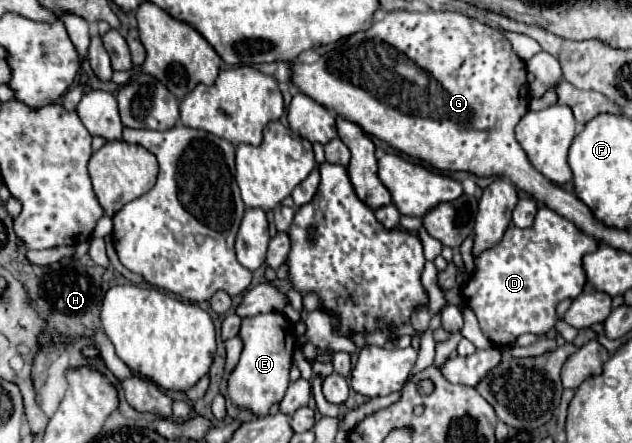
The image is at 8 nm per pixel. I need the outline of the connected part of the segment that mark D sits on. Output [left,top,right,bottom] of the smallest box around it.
[462,207,598,347]

